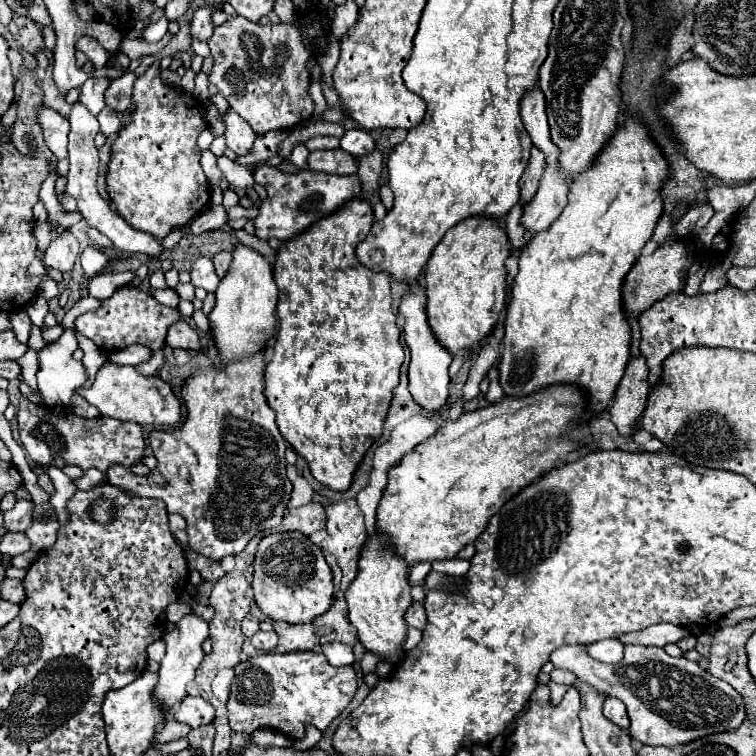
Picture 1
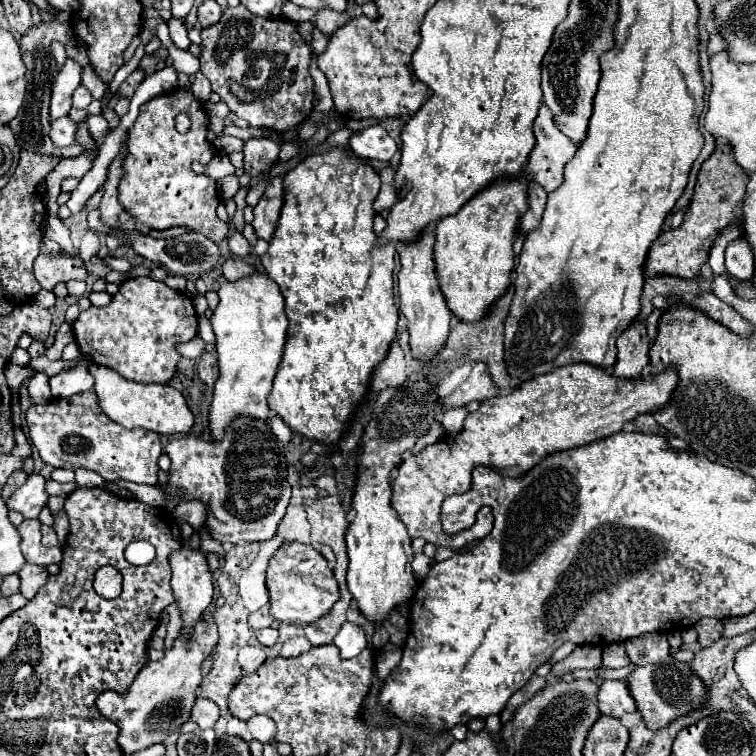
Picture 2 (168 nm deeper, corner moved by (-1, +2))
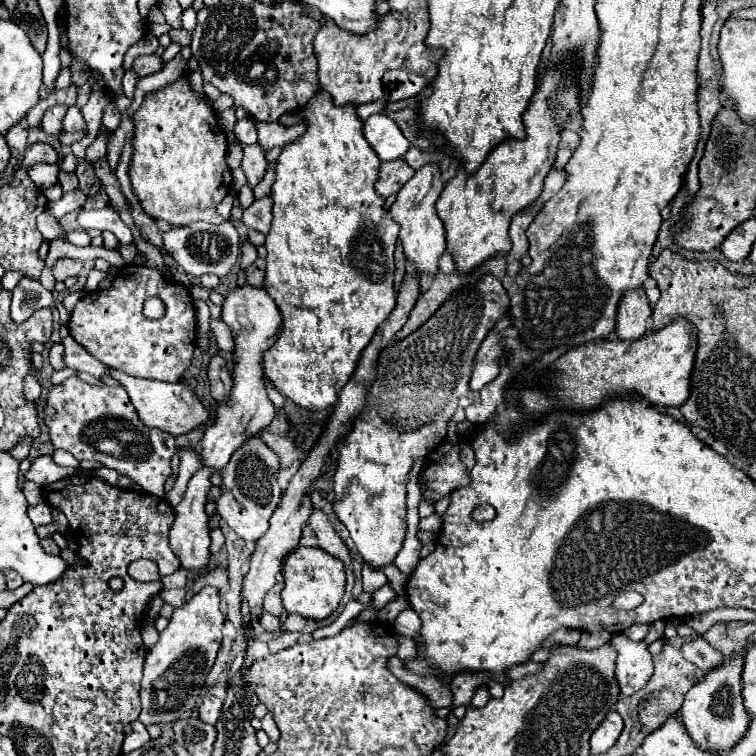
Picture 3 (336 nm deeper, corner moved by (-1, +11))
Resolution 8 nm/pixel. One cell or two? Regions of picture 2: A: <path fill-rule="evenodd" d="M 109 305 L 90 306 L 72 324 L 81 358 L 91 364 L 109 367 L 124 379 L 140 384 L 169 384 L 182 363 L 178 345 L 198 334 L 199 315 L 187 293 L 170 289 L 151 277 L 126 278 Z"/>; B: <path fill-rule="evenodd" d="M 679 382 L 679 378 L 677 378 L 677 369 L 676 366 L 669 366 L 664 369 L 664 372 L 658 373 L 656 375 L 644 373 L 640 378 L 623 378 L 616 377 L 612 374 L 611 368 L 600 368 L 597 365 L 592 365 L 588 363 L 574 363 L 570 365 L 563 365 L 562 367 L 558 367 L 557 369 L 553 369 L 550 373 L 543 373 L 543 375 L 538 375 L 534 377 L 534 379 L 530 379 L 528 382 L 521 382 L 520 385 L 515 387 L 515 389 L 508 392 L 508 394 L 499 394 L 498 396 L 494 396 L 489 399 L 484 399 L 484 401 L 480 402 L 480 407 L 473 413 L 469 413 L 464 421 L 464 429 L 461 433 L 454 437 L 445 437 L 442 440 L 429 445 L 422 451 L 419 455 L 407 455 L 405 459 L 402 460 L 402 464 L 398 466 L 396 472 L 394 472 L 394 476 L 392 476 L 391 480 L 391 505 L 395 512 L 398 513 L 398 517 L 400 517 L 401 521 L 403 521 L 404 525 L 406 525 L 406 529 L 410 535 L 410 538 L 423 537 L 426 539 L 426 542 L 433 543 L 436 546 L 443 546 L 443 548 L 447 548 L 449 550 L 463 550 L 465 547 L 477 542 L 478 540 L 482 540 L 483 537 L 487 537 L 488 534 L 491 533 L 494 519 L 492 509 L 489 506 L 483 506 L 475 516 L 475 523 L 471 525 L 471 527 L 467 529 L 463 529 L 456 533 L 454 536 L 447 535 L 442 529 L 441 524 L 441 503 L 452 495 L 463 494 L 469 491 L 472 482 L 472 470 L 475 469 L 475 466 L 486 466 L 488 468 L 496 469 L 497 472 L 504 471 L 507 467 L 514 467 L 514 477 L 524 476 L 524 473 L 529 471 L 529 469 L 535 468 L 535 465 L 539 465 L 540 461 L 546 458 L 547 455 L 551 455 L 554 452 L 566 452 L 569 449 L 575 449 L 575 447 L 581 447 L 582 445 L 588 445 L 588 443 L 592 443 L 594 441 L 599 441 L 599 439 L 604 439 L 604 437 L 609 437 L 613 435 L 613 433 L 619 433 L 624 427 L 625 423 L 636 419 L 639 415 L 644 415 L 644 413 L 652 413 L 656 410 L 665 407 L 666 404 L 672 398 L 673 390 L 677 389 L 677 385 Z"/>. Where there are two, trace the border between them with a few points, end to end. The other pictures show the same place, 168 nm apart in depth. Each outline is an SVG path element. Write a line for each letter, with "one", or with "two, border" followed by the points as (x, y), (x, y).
A: one
B: one

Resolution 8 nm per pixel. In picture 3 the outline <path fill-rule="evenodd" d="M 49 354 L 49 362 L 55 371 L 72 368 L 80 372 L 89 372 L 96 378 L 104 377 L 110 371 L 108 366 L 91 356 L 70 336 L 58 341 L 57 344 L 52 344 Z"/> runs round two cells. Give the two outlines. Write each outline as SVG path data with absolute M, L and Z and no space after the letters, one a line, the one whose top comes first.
M67 336L60 340L63 344L63 364L65 368L72 368L72 370L80 372L89 372L90 375L96 378L104 377L110 369L101 363L100 360L91 356L88 351L85 351L76 340Z
M58 341L57 344L52 344L52 347L50 348L50 364L52 364L52 368L54 368L55 371L59 371L61 369L65 368L65 365L63 364L63 344L61 341Z

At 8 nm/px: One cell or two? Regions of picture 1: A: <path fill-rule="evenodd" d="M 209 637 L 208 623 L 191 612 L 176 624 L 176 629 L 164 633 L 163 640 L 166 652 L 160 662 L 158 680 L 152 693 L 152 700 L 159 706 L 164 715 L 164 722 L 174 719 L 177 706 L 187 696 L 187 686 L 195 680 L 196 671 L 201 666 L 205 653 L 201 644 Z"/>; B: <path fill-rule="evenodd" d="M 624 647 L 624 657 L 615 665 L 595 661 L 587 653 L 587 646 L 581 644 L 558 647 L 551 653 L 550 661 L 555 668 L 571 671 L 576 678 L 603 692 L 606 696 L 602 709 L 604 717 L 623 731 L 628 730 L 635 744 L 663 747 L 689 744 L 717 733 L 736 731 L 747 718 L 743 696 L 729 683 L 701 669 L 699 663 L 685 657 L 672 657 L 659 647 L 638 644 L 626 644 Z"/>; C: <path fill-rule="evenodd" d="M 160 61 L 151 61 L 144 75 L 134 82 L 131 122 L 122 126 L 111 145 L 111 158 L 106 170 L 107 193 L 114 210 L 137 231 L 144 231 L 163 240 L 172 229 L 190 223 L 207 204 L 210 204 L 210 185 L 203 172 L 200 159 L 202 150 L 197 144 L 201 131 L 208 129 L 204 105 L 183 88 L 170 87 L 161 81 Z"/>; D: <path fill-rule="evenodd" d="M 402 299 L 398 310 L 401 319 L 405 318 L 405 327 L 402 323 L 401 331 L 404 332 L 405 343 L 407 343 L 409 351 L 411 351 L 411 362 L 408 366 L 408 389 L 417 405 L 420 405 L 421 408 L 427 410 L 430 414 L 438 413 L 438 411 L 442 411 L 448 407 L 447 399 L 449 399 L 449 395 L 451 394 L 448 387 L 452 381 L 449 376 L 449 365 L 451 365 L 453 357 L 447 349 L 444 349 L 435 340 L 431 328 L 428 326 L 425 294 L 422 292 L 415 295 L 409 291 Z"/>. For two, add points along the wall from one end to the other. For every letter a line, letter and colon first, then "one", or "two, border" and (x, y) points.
A: one
B: two, border (606, 696), (614, 696), (622, 702), (629, 719), (628, 729)
C: one
D: one

